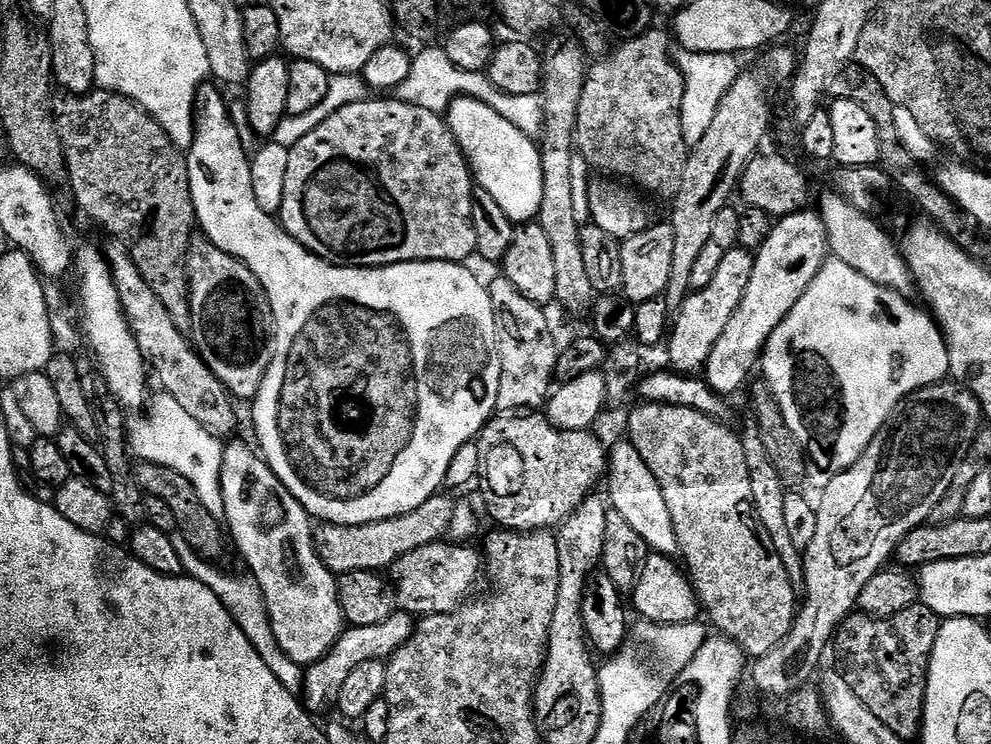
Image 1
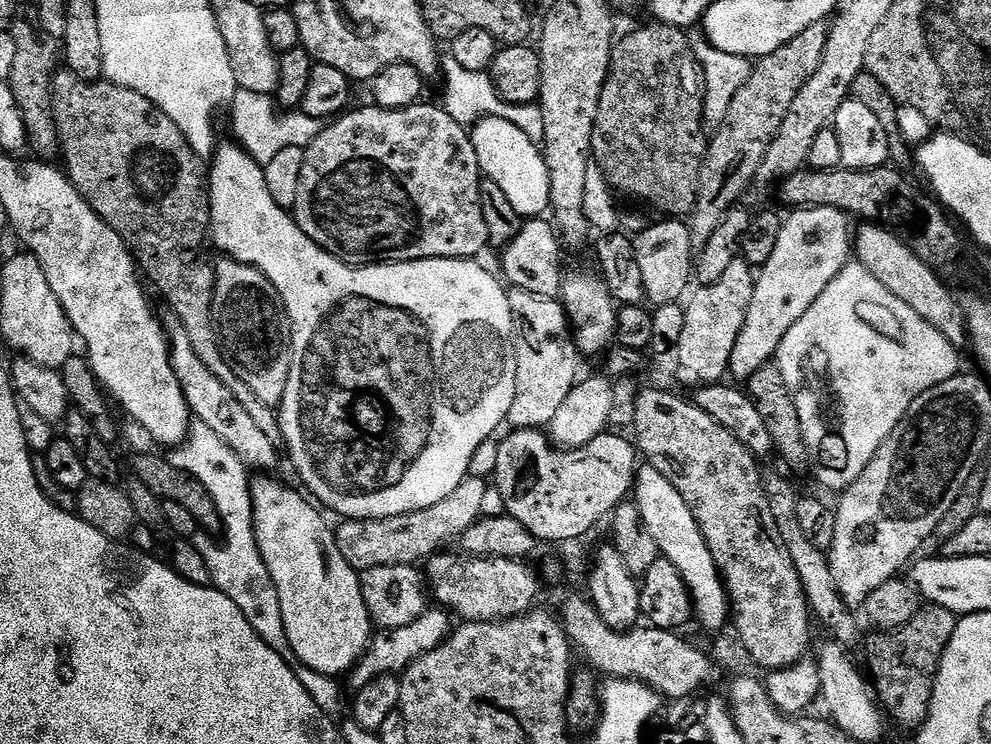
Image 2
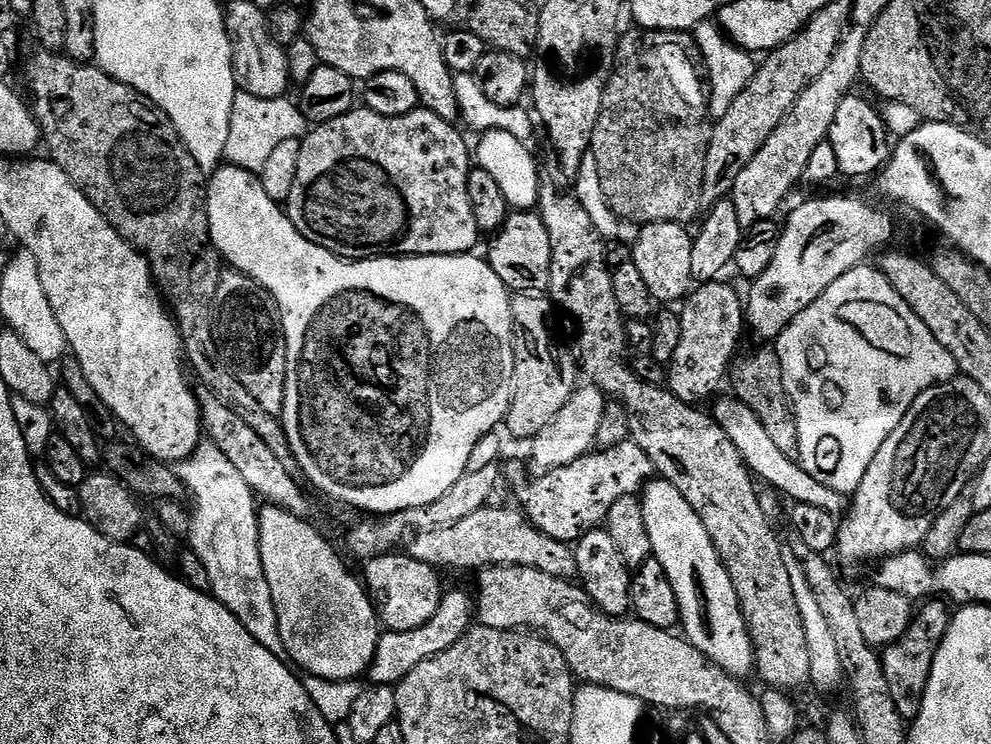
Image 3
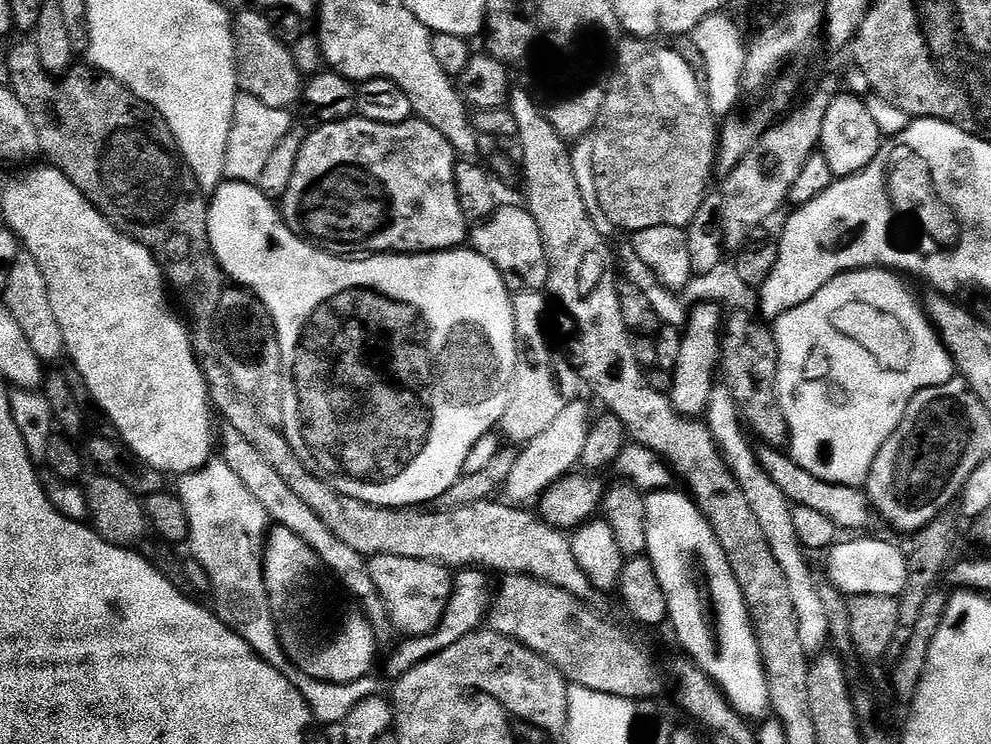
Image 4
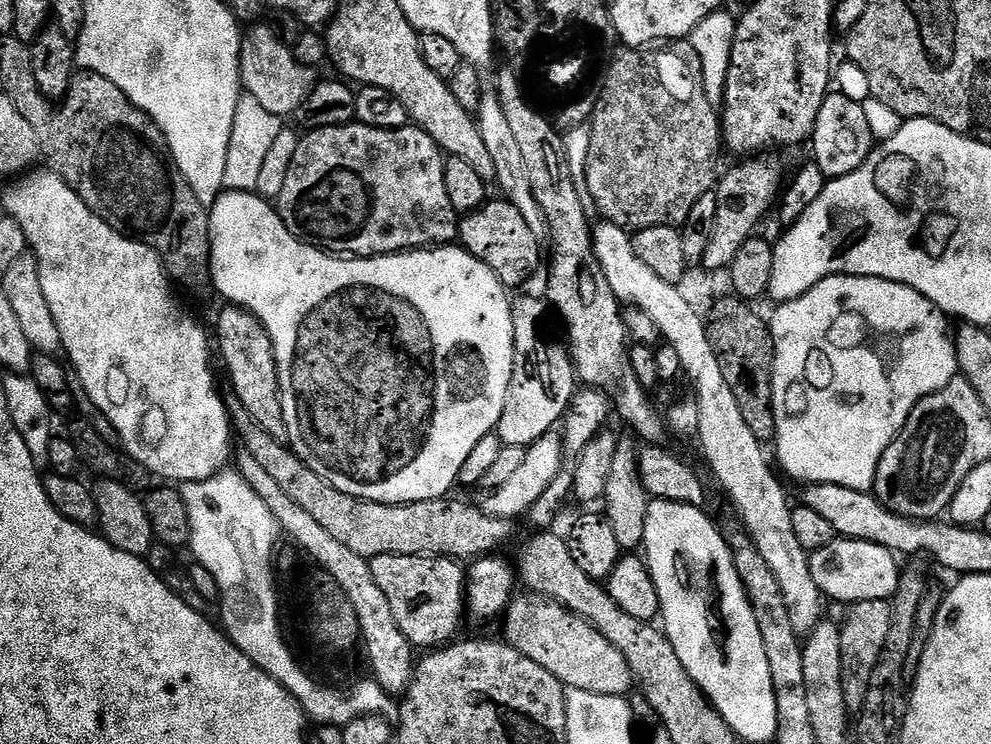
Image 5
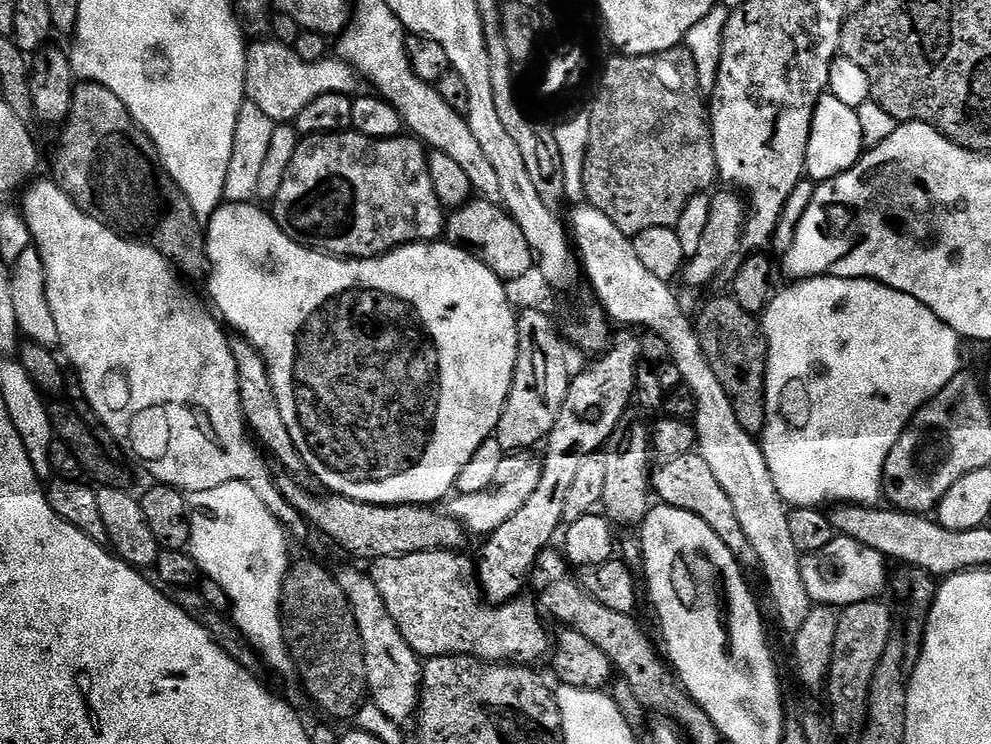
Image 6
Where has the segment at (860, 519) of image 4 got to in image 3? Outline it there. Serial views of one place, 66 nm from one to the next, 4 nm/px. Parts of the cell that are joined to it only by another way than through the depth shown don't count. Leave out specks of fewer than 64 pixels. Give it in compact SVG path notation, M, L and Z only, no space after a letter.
M731 394L724 395L721 395L711 405L713 408L710 408L710 415L718 422L718 426L722 426L726 438L730 438L730 442L734 442L734 446L738 446L738 454L742 454L742 462L746 462L753 477L761 485L767 486L792 504L818 506L818 510L826 510L826 514L837 518L843 517L847 513L850 500L845 493L830 490L830 486L822 486L822 482L818 482L818 478L810 478L810 474L806 474L806 470L799 462L786 458L786 454L782 454L782 450L778 450L778 445L772 441L770 434L762 426L762 421L746 406L746 402L742 402L737 396Z

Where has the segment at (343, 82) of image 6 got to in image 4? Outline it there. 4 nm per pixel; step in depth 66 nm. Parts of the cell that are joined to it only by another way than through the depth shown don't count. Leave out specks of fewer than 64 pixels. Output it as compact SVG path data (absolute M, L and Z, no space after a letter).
M244 10L235 17L232 25L232 36L236 39L238 88L241 93L258 98L258 102L265 106L288 110L299 101L302 77L296 68L291 47L276 37L271 22L264 16L267 15L260 10Z

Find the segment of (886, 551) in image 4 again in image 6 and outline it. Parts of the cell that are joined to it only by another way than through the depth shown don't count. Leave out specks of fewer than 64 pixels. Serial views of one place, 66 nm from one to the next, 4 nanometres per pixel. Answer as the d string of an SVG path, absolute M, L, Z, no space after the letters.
M837 535L830 546L822 546L822 550L809 552L801 559L802 583L806 586L806 594L810 594L813 605L827 604L843 610L849 604L877 599L888 580L888 568L885 558L878 550L870 550L870 546L862 546L862 542L854 542L854 538Z

